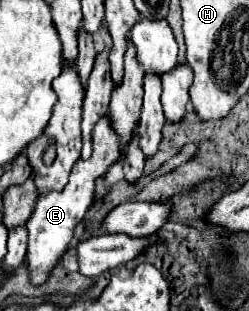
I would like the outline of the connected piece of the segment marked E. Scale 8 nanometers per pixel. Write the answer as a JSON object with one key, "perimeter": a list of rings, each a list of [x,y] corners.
{"perimeter":[[[108,115],[100,117],[100,121],[96,123],[94,131],[92,131],[92,143],[94,143],[94,151],[92,157],[88,161],[78,159],[76,167],[72,167],[70,171],[70,181],[66,183],[66,187],[58,193],[58,191],[48,191],[44,195],[38,195],[36,205],[34,205],[34,213],[26,223],[28,229],[28,253],[26,253],[26,261],[30,267],[30,279],[34,285],[44,283],[46,277],[50,275],[52,267],[56,265],[56,261],[66,253],[72,235],[74,235],[74,227],[78,225],[78,221],[82,221],[84,213],[92,207],[94,203],[94,193],[96,193],[96,181],[100,177],[106,175],[106,171],[118,163],[118,159],[122,157],[120,153],[120,139],[116,139],[116,131],[112,131],[112,121],[108,119]]]}

